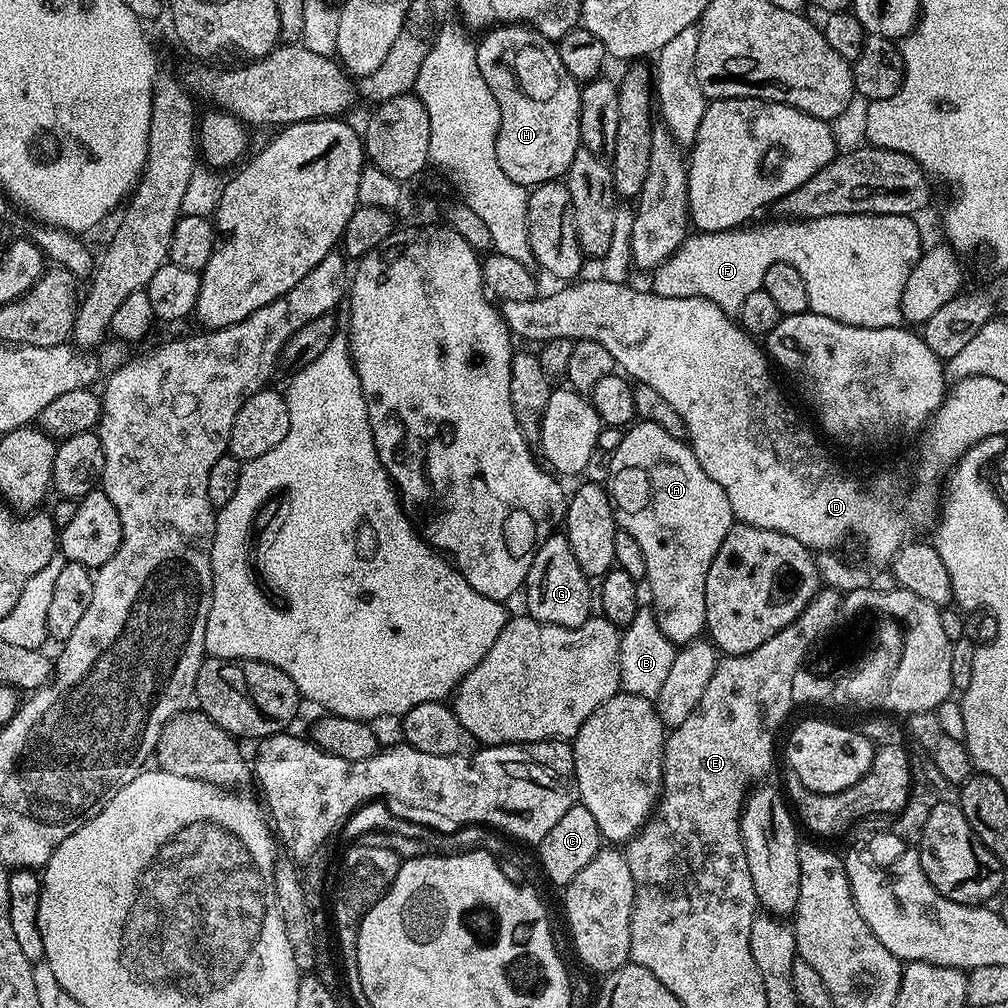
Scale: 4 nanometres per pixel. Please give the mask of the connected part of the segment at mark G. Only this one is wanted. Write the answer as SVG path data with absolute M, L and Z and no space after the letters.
M563 534L547 536L533 551L530 570L524 579L522 597L527 615L543 624L577 628L586 623L594 612L594 588L590 578L582 574L582 566L574 559L574 550Z

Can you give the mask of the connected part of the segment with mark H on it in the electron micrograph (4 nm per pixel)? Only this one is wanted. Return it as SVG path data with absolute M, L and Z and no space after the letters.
M503 23L490 27L476 44L476 61L486 86L494 94L500 107L500 125L496 149L498 166L507 176L525 186L545 184L567 177L570 162L582 145L580 143L581 85L562 66L559 47L533 27L521 23Z

